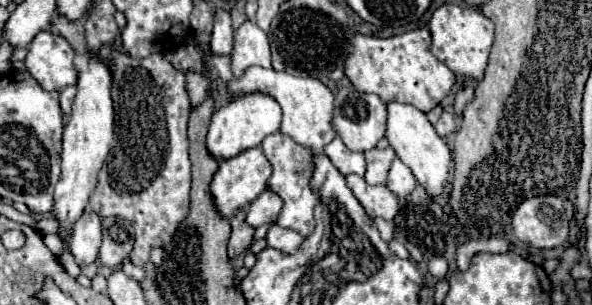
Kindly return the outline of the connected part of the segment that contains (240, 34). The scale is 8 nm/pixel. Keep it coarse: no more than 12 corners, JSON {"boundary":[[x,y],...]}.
{"boundary":[[253,21],[235,31],[231,63],[271,67],[269,39]]}

